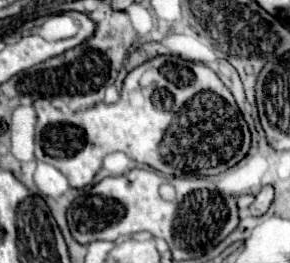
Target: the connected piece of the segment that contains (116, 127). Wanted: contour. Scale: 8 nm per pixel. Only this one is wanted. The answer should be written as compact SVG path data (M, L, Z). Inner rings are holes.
M157 56L131 70L123 82L121 98L115 104L99 102L83 112L65 114L47 100L35 100L35 158L61 170L73 188L85 188L93 182L101 162L111 152L125 152L139 164L147 164L167 176L207 176L221 174L235 166L249 150L249 128L233 100L233 94L205 64L181 60L177 56Z

